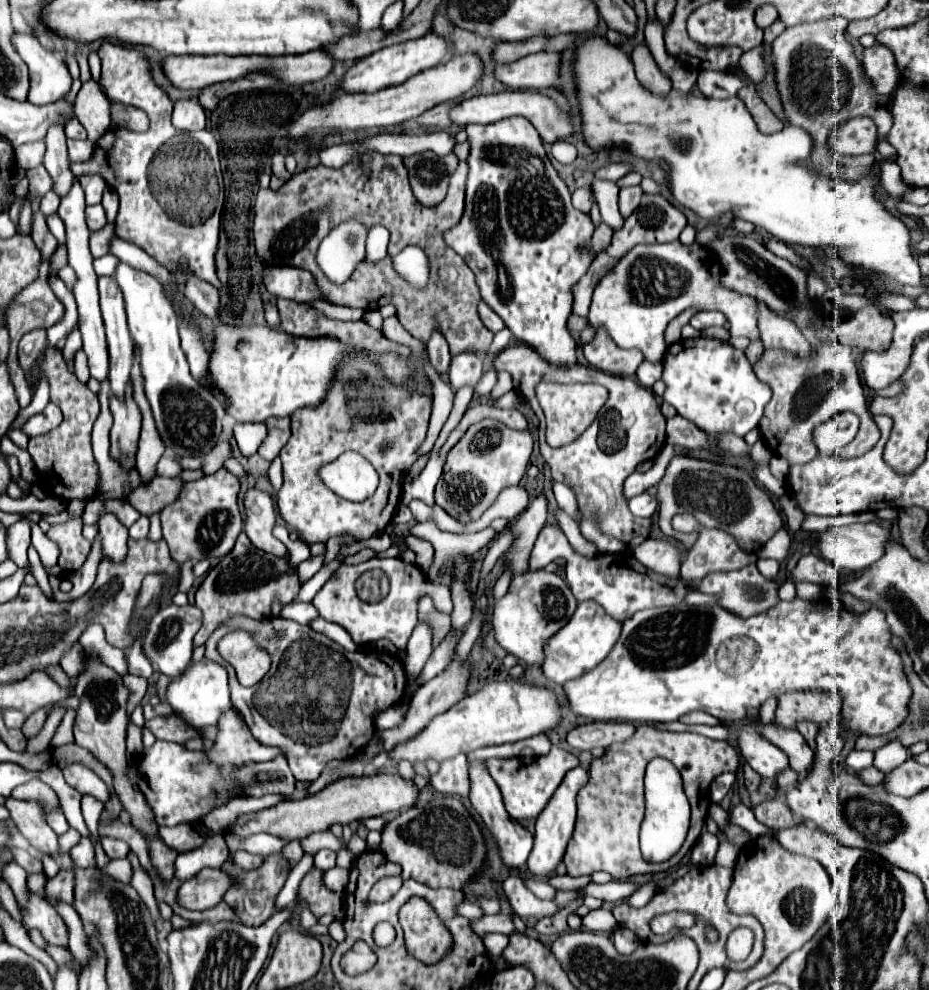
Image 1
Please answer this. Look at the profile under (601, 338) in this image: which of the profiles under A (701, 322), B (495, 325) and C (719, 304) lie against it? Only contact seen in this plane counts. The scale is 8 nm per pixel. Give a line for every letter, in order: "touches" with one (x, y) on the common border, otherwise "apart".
A: apart
B: apart
C: touches (617, 344)

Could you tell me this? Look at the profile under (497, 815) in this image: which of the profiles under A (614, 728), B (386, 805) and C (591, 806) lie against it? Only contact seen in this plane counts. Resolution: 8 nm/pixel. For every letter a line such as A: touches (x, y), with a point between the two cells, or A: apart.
A: apart
B: apart
C: apart

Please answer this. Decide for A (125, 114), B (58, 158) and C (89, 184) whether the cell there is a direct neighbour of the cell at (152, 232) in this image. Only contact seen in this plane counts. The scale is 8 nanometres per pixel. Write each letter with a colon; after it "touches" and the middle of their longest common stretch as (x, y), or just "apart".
A: touches (127, 123)
B: touches (71, 170)
C: touches (96, 174)

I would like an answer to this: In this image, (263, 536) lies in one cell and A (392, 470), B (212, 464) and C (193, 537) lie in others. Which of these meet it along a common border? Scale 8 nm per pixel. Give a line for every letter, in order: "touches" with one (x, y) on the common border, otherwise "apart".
A: touches (276, 507)
B: apart
C: touches (242, 517)

